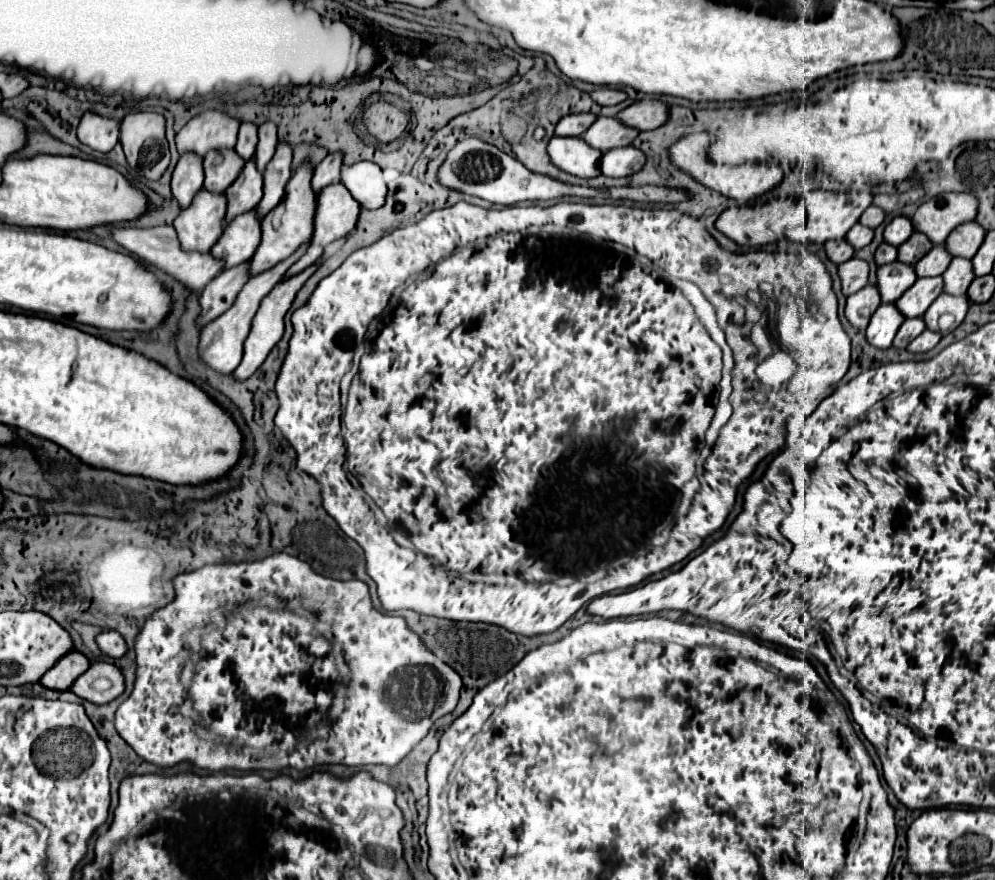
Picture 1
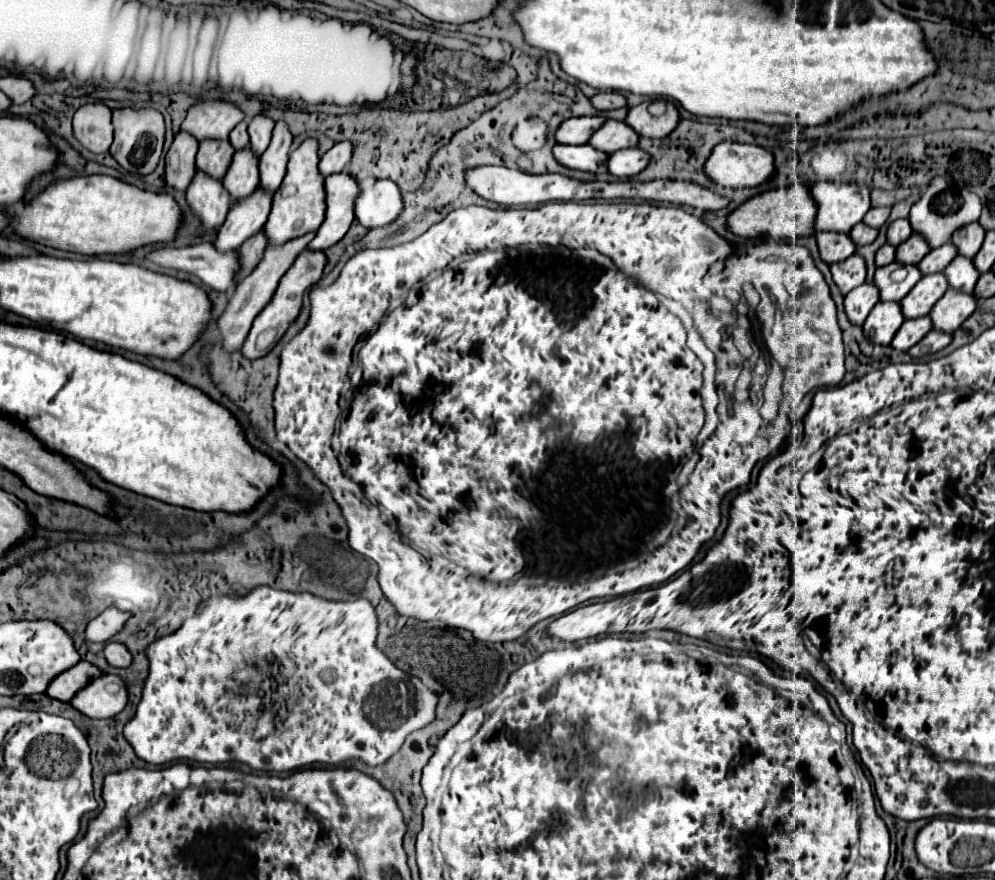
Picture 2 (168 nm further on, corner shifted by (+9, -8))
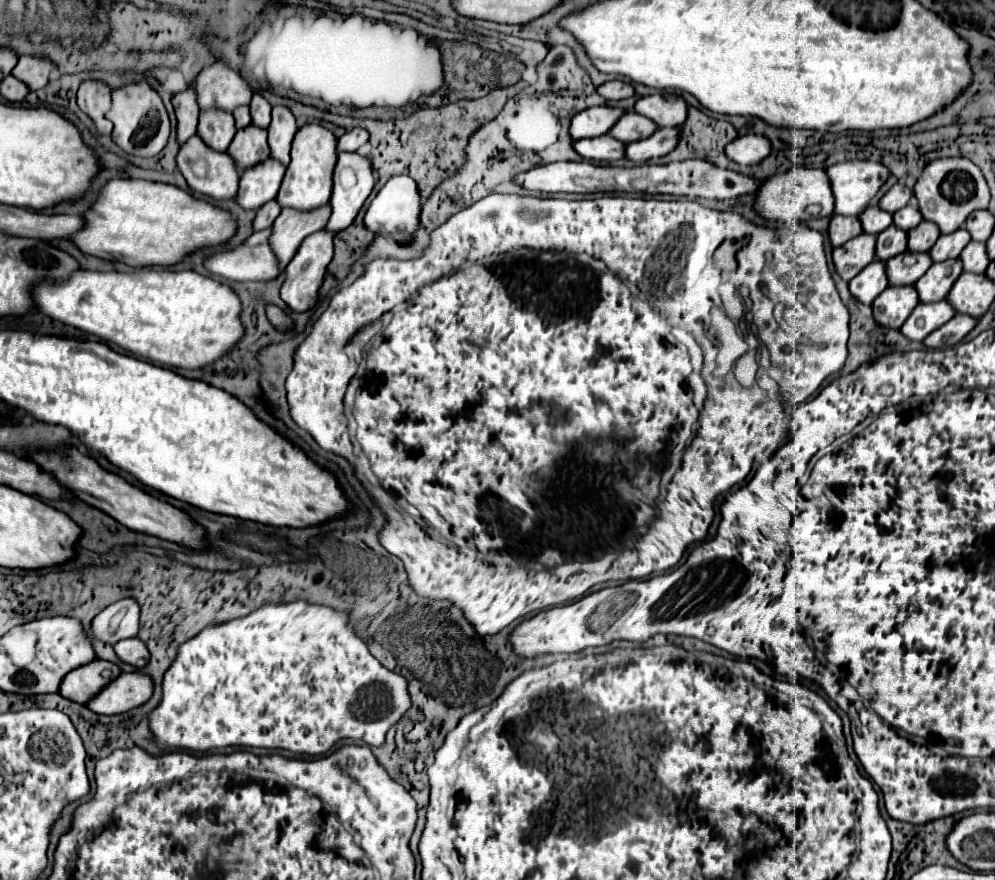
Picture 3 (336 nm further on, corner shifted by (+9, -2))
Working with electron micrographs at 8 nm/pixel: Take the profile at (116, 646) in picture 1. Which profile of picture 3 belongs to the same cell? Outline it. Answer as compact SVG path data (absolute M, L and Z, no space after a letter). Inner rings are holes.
M139 638L119 640L113 648L115 648L115 654L117 654L123 662L127 662L127 664L131 664L131 666L135 666L135 668L143 668L145 662L149 660L147 646L145 646Z

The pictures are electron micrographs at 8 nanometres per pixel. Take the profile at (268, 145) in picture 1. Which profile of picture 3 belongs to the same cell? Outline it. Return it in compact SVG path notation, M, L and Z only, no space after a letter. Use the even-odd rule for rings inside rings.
M253 94L253 100L251 100L251 124L257 126L257 128L267 128L269 122L271 122L271 104L259 96L259 94Z

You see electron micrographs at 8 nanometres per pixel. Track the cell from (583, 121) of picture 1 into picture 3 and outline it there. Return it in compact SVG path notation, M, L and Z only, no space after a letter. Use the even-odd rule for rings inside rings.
M609 106L587 108L587 110L573 116L571 126L569 126L569 134L573 140L603 136L619 120L621 114L623 114L621 108L609 108Z

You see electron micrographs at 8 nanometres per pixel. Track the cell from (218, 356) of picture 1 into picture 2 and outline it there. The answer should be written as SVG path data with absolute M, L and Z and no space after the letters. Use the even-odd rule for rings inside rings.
M307 232L305 236L299 236L297 240L289 240L289 244L279 244L279 246L277 244L269 244L265 248L263 258L257 264L257 268L245 280L241 280L241 284L235 288L225 314L217 322L219 330L221 330L221 336L223 336L223 348L227 352L233 352L233 350L241 348L241 344L245 342L245 338L247 338L247 334L251 330L253 320L271 302L271 298L273 298L273 294L275 294L277 286L279 286L281 276L289 270L289 266L295 262L295 258L299 256L299 252L307 248L307 244L313 240L313 236L315 236L315 232Z

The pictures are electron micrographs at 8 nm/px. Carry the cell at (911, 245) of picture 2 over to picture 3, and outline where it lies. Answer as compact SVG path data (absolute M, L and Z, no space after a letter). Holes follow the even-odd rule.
M923 220L919 226L909 230L907 236L909 236L909 246L907 246L909 252L929 252L939 238L939 230L933 222Z

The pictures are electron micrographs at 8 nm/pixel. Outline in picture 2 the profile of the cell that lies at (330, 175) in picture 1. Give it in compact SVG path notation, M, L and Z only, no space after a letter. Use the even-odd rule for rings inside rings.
M337 142L319 162L319 170L323 176L343 172L347 168L347 162L353 156L353 144L351 142Z

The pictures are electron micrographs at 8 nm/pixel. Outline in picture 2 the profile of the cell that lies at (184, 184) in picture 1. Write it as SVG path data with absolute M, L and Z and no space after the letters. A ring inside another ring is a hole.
M177 132L175 140L165 156L165 184L177 190L185 190L197 170L195 154L197 154L197 138L187 132Z

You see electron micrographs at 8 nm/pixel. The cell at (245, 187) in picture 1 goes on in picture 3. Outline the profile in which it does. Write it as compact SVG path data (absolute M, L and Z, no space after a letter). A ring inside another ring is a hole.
M247 126L245 130L239 130L233 142L229 144L227 154L233 158L239 172L265 162L269 158L267 130L257 130L255 126Z

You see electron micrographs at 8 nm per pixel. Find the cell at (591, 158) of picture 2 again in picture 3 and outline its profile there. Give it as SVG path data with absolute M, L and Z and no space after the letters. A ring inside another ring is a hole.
M597 136L597 138L587 138L587 140L575 140L573 150L585 158L585 160L597 160L597 162L613 162L623 158L625 144L617 142L615 138L607 136Z

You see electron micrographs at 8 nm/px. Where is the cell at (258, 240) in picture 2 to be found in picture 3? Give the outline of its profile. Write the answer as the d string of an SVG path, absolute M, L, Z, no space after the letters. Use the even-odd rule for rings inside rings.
M267 202L265 206L261 206L261 210L257 210L257 216L255 216L255 222L253 222L253 230L265 230L265 228L271 228L275 218L279 216L281 208L277 206L277 202Z

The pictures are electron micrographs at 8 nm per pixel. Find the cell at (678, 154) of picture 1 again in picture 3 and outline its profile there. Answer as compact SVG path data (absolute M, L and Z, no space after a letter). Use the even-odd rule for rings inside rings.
M739 136L733 142L727 144L725 154L729 160L733 160L735 164L741 166L755 166L759 162L763 162L771 152L771 144L765 136Z

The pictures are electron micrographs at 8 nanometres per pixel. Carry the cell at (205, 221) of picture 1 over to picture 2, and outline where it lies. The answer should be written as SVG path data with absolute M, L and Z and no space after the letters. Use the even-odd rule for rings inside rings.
M197 170L187 188L187 202L203 220L205 230L215 230L225 222L233 198L225 192L221 180L211 180L211 176Z

